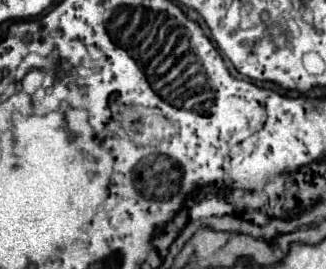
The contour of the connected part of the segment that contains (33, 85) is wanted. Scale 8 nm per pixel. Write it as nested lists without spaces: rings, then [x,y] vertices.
[[[32,69],[29,71],[20,82],[23,91],[32,96],[42,86],[44,76],[43,70]]]

